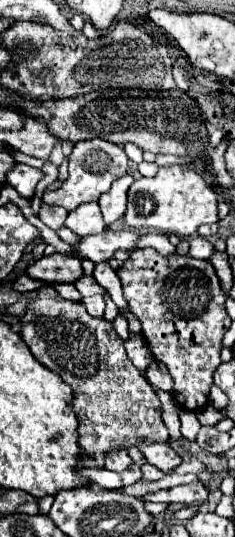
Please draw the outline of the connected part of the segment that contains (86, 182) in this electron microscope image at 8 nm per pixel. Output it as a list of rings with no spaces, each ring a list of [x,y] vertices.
[[[84,140],[82,144],[76,144],[72,154],[70,154],[70,166],[68,166],[68,178],[62,184],[60,190],[56,192],[46,192],[42,200],[46,204],[56,204],[64,206],[68,212],[78,208],[84,202],[96,202],[100,194],[108,192],[112,182],[118,180],[120,176],[128,174],[128,156],[118,144],[110,144],[106,140]]]

